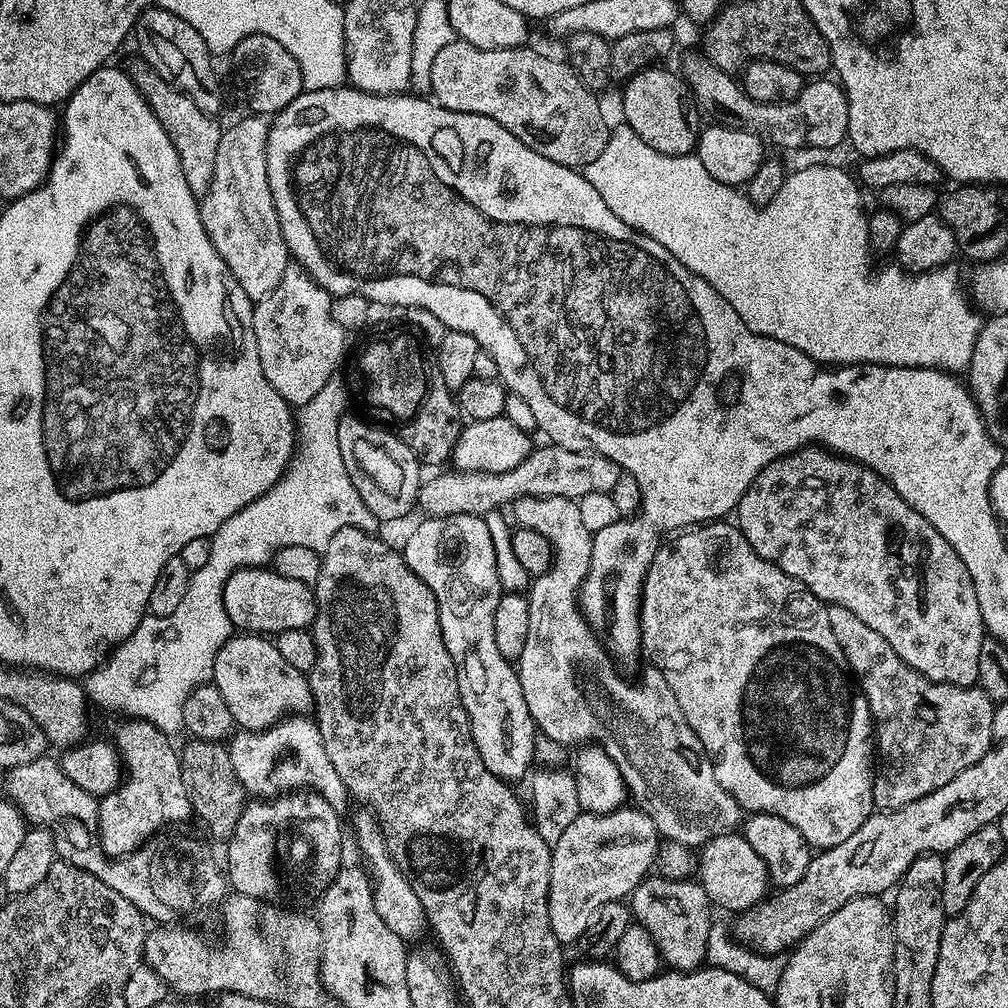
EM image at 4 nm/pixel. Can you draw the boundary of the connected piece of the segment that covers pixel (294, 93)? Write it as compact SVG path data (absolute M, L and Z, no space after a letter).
M250 34L242 38L242 42L232 48L230 59L232 68L236 71L236 80L244 91L249 113L271 117L290 106L290 102L294 102L294 98L298 98L305 91L302 70L294 54L290 54L290 50L282 46L282 42L274 42L274 38L266 34Z

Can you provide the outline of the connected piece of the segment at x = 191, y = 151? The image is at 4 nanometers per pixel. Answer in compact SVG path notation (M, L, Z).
M143 58L135 59L126 64L127 79L132 81L132 85L138 86L142 98L146 98L146 102L150 106L150 110L154 110L158 122L162 122L162 128L166 130L170 142L174 142L174 150L178 150L178 162L182 162L182 174L186 174L186 186L190 186L190 190L196 197L203 198L210 190L210 182L214 178L214 162L218 158L221 125L216 125L217 121L213 117L198 110L198 106L194 106L194 102L186 93L178 91L173 84L166 82L166 78L157 74Z

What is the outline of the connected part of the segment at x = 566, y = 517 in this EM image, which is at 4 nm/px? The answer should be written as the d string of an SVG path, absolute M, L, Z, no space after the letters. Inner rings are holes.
M523 496L511 505L510 512L517 521L515 522L521 528L529 528L538 534L542 534L542 538L546 538L546 542L550 542L552 547L552 567L546 574L535 577L531 581L530 586L536 589L536 600L528 600L528 604L536 604L536 608L540 608L540 600L544 600L544 592L552 592L552 596L556 596L556 600L552 600L552 604L560 604L560 608L556 608L556 612L572 612L572 592L580 595L580 584L586 578L586 574L590 570L590 558L592 557L592 537L593 532L586 530L586 525L582 522L582 518L578 515L578 506L576 501L568 500L564 496Z

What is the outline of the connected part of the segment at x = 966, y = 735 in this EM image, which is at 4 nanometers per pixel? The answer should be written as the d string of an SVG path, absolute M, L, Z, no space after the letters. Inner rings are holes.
M834 604L828 608L828 617L830 630L834 630L834 638L838 638L838 646L848 661L851 675L858 681L860 693L866 698L872 712L874 744L878 749L878 767L874 772L872 799L881 809L905 808L918 798L926 798L926 794L938 790L938 786L946 786L950 778L962 774L966 766L974 766L974 762L978 762L978 758L982 758L993 747L994 701L984 693L983 688L935 684L906 666L906 662L902 662L902 658L894 654L890 642L886 642L886 638L882 638L878 630L870 630L870 626L850 614L850 610Z

